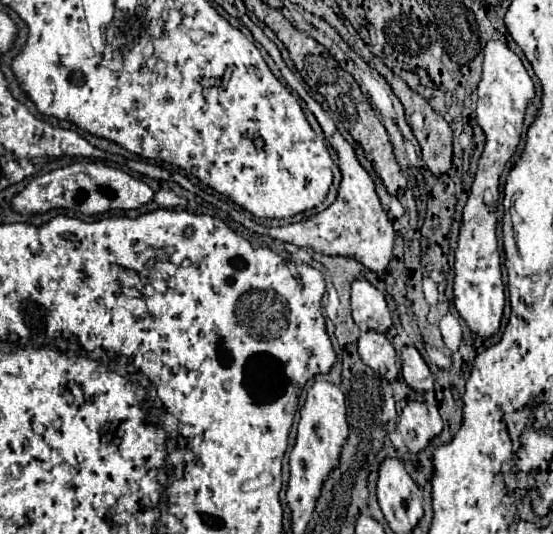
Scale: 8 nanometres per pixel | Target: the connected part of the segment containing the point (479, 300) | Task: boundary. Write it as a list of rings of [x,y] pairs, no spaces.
[[[489,40],[485,46],[485,62],[483,62],[483,78],[477,88],[477,124],[485,132],[485,150],[479,158],[479,168],[463,208],[461,230],[457,236],[455,248],[455,308],[459,316],[467,322],[467,326],[479,336],[491,336],[499,330],[505,292],[499,252],[497,252],[497,236],[495,236],[495,212],[499,200],[499,176],[513,156],[521,130],[523,130],[523,116],[529,100],[535,96],[533,80],[529,78],[521,58],[501,40]]]

